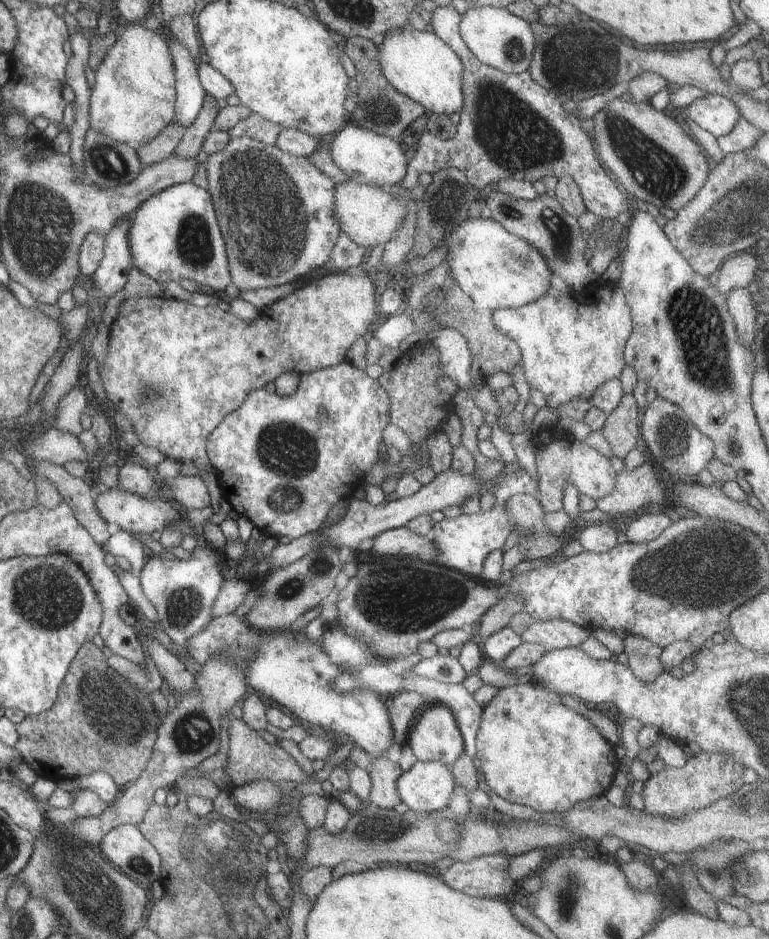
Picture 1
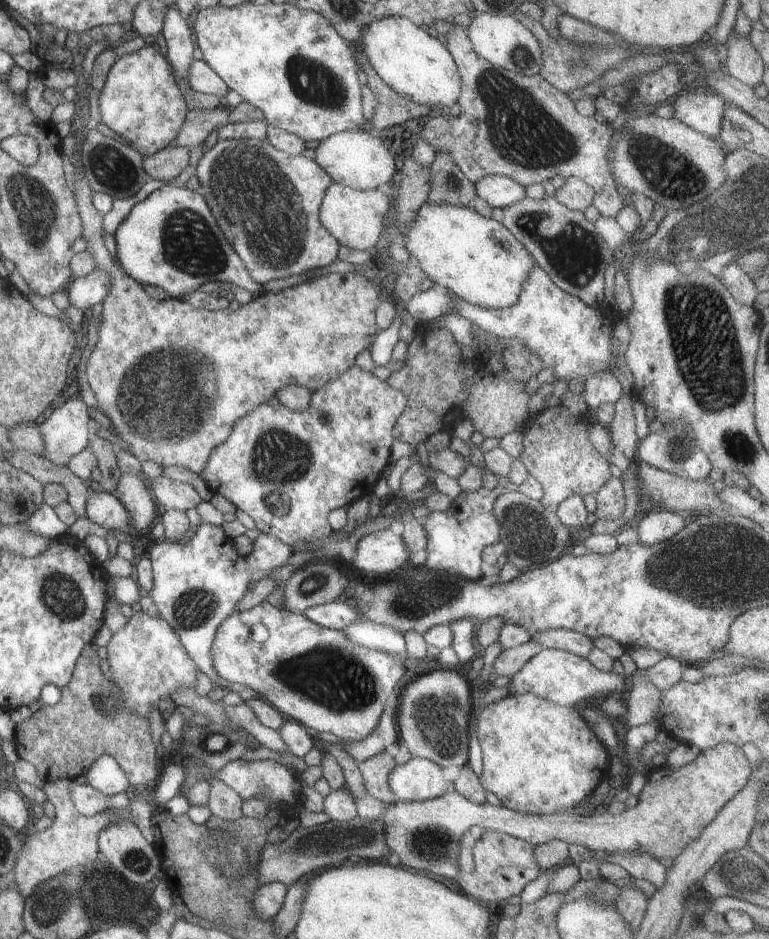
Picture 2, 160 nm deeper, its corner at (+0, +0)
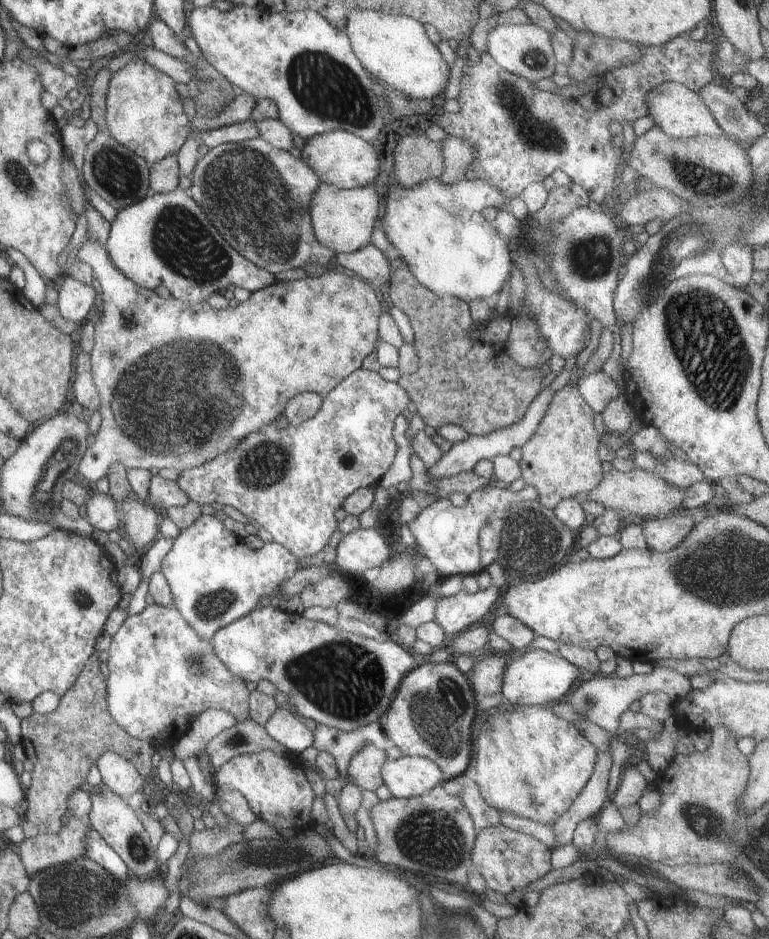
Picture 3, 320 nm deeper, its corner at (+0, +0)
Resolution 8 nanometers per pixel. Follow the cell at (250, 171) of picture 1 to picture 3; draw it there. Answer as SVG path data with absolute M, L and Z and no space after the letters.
M258 136L253 139L248 139L242 142L226 143L218 145L213 149L209 149L207 154L200 157L196 166L194 167L191 177L190 196L198 202L205 214L210 218L210 222L213 223L214 228L225 238L225 241L236 248L242 256L250 259L255 265L266 269L275 274L297 268L304 268L307 264L316 263L322 265L325 268L333 266L336 254L333 250L325 247L318 239L314 236L314 231L311 225L311 218L309 213L310 201L312 200L313 194L320 184L321 180L318 175L310 168L302 159L295 158L287 150L274 148L269 142L266 142L262 137Z

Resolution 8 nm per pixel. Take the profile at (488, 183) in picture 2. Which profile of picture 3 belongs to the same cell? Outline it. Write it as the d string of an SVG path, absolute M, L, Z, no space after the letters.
M430 177L411 187L392 184L386 196L386 210L380 228L396 248L399 257L404 259L414 278L437 297L450 295L467 303L475 298L491 302L509 280L513 260L509 240L498 232L494 223L482 217L482 209L495 206L500 210L509 202L510 199L499 188L480 179L469 181L464 178L447 185L436 177Z

